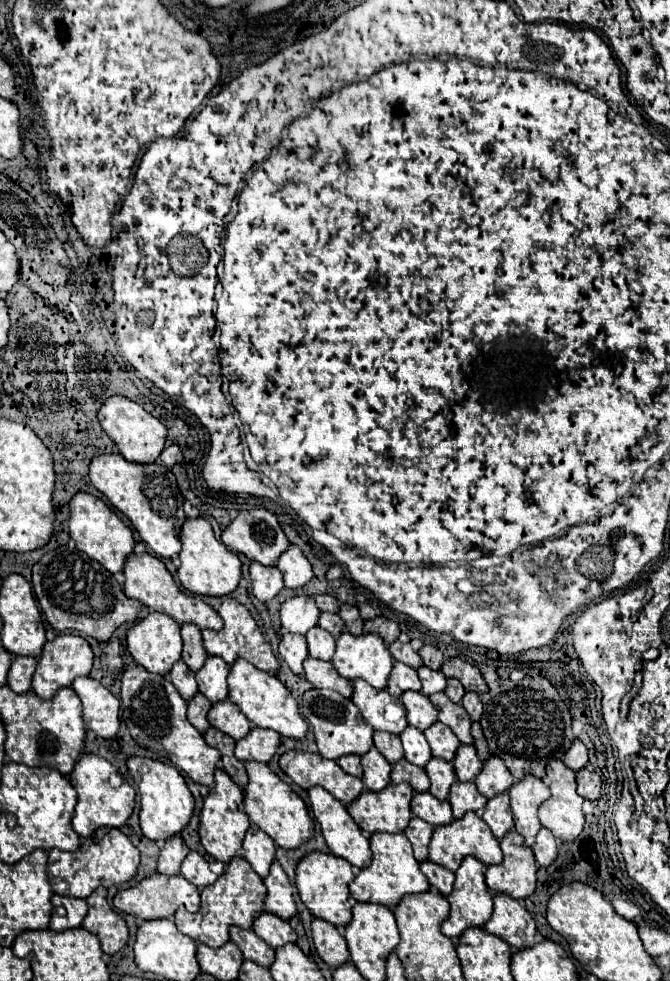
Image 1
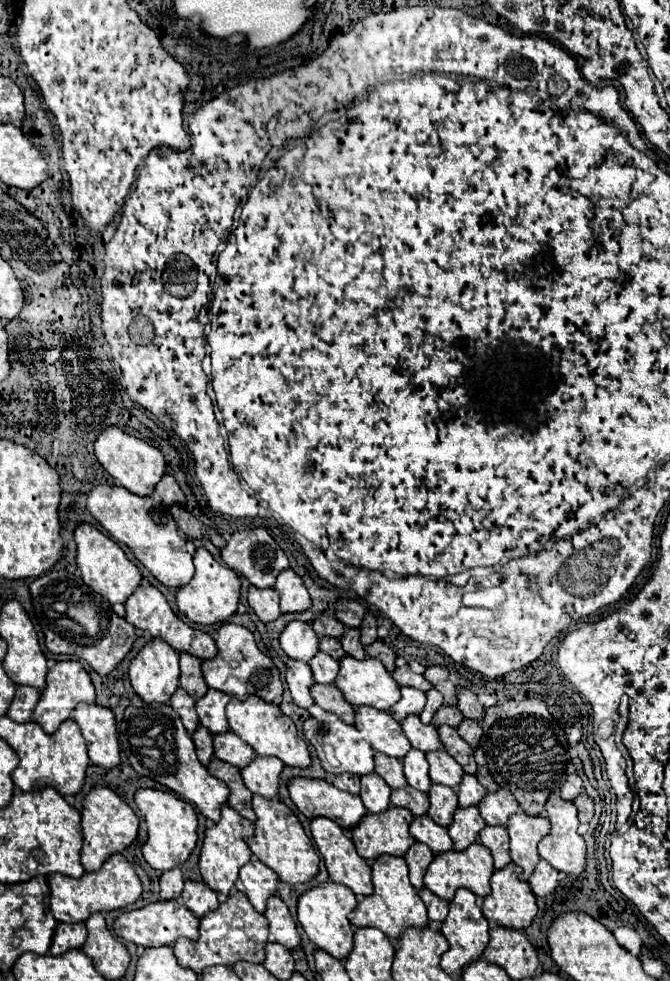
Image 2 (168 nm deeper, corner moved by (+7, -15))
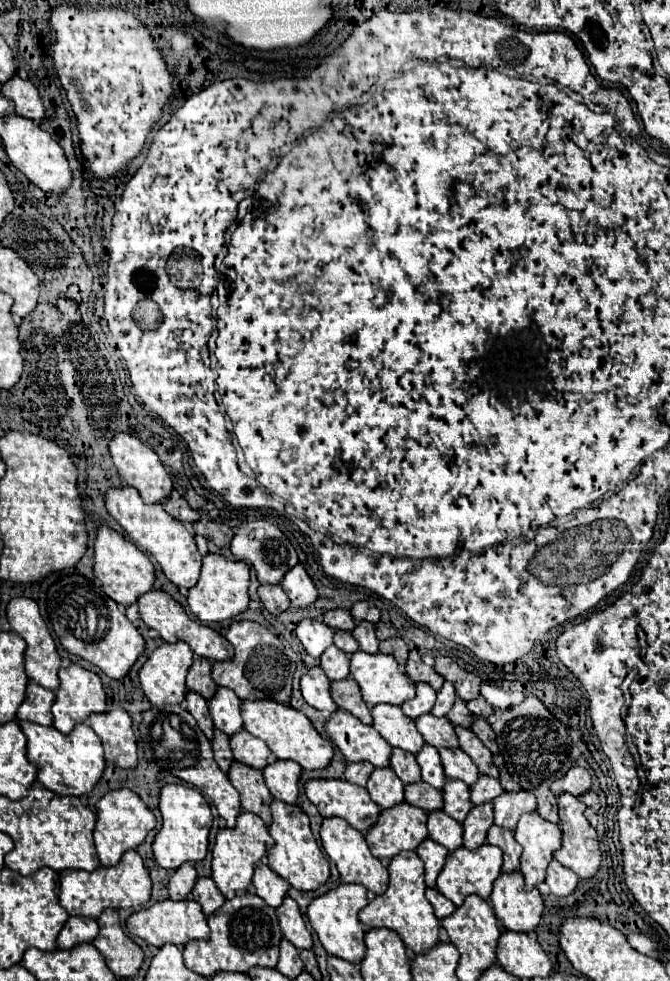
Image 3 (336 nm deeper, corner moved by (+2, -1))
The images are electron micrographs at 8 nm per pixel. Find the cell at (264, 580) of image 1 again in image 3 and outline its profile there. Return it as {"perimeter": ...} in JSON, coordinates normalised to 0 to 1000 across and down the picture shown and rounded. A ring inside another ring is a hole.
{"perimeter":[[[390,596],[387,598],[387,611],[393,613],[396,621],[404,627],[416,627],[419,623],[425,623],[431,619],[431,611],[428,611],[419,596]]]}

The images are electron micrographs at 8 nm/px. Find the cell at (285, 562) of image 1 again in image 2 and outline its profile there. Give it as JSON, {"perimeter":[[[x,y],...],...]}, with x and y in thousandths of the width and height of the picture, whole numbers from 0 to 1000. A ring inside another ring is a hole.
{"perimeter":[[[421,582],[409,596],[412,604],[418,607],[418,621],[421,625],[445,625],[466,619],[463,604],[457,602],[451,590],[436,582]]]}

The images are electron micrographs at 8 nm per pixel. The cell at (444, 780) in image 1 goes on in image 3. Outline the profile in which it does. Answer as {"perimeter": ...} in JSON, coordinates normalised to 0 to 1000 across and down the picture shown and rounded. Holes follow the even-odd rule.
{"perimeter":[[[667,794],[661,802],[661,827],[688,839],[703,823],[706,819],[700,814],[700,800],[694,800],[691,796]]]}

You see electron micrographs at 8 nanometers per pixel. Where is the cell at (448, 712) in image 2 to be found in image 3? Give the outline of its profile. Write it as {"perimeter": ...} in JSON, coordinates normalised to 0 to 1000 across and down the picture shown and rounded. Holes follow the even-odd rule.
{"perimeter":[[[682,713],[676,717],[673,725],[667,727],[667,733],[676,739],[688,739],[688,741],[703,741],[703,735],[706,735],[706,731],[703,731],[703,727],[700,727],[700,723],[697,723],[697,719],[694,719],[691,713]]]}

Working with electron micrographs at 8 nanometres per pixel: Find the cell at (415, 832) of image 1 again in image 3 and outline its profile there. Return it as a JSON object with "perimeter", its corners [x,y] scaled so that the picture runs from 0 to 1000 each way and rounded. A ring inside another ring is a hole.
{"perimeter":[[[634,855],[625,863],[622,863],[622,872],[628,874],[628,878],[634,880],[634,900],[637,904],[649,904],[649,896],[664,880],[664,874],[667,874],[667,865],[652,861],[649,857],[643,855]]]}

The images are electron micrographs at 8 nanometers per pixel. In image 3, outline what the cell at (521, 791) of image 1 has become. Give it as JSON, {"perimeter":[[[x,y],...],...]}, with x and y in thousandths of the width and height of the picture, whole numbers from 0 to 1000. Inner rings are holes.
{"perimeter":[[[796,827],[778,831],[769,843],[769,855],[781,863],[778,890],[784,892],[784,902],[796,906],[813,896],[813,886],[825,870],[837,863],[837,845],[831,839],[813,837]]]}

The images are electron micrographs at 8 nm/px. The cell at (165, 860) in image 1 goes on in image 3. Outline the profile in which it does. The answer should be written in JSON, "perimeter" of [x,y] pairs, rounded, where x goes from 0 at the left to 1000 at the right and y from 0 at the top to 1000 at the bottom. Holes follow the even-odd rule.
{"perimeter":[[[285,880],[270,882],[270,886],[261,886],[252,896],[252,916],[258,918],[276,916],[279,910],[285,910],[291,898],[294,898],[294,890]]]}

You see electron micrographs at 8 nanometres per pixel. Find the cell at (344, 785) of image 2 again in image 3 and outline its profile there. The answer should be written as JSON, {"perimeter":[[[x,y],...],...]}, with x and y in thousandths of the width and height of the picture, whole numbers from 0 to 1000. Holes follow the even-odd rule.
{"perimeter":[[[518,778],[515,794],[518,794],[521,798],[530,798],[530,800],[545,802],[545,798],[548,798],[548,794],[551,794],[551,790],[554,790],[557,784],[560,784],[560,782],[551,780],[551,778]]]}

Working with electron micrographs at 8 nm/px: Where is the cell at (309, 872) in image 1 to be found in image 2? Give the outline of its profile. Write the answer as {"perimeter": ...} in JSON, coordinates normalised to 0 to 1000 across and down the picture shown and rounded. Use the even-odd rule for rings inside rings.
{"perimeter":[[[481,900],[478,904],[472,906],[463,906],[457,908],[448,916],[445,916],[445,939],[451,943],[451,947],[457,949],[460,957],[478,967],[478,969],[487,969],[490,973],[513,980],[525,965],[528,965],[528,947],[525,947],[525,941],[519,939],[519,931],[534,923],[531,918],[531,912],[525,910],[525,906],[513,904],[513,902],[504,902],[504,900]]]}

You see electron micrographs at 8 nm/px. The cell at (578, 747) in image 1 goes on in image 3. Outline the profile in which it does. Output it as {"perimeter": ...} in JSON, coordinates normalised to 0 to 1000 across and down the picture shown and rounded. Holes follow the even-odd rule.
{"perimeter":[[[852,782],[846,786],[846,790],[837,796],[828,796],[822,802],[825,802],[825,808],[846,806],[846,808],[864,812],[867,808],[873,808],[882,802],[882,790],[870,782]]]}

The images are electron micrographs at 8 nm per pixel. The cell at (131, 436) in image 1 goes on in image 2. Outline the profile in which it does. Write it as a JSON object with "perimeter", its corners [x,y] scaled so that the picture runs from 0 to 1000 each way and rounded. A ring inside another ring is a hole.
{"perimeter":[[[161,435],[161,439],[152,439],[149,445],[143,448],[140,458],[143,458],[143,468],[170,486],[173,494],[188,496],[194,503],[209,507],[224,507],[230,503],[233,492],[242,488],[248,480],[248,470],[230,454],[221,454],[200,443],[185,441],[176,435]]]}

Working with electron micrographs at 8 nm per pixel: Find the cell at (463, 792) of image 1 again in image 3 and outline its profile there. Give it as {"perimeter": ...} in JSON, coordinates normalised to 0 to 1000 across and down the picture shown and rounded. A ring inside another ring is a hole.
{"perimeter":[[[709,821],[700,827],[700,833],[691,837],[691,861],[697,865],[712,865],[724,859],[727,845],[736,841],[736,821]]]}

